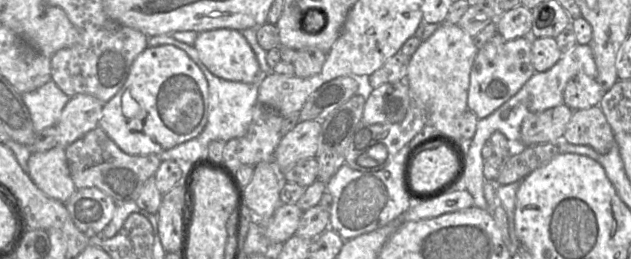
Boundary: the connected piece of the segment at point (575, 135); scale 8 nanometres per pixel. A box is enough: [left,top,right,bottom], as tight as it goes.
[563,106,615,154]

